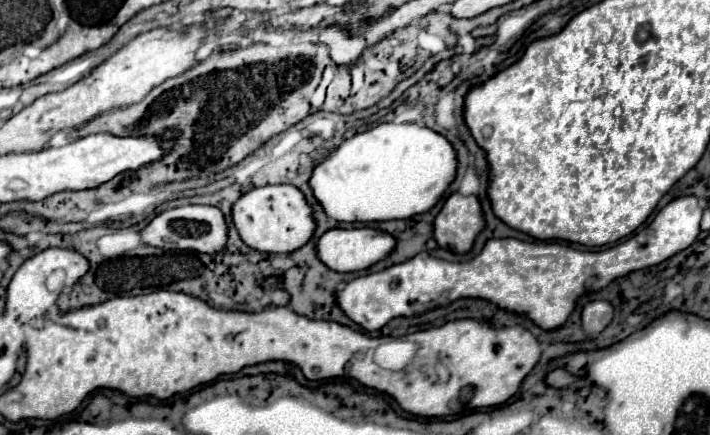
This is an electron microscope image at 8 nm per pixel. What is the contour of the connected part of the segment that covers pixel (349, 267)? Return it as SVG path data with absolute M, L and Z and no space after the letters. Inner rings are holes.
M361 227L361 229L329 229L317 243L317 253L319 259L333 271L339 273L349 273L349 271L363 271L375 265L377 261L385 259L393 249L397 241L393 235L381 231L381 229L371 229L371 227Z

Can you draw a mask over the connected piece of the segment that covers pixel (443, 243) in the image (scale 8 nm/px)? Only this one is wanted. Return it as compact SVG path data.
M453 193L443 209L439 211L437 219L435 219L435 239L439 243L439 247L443 249L449 249L453 253L467 253L471 251L477 235L485 229L485 217L483 217L483 209L481 209L481 203L475 195L461 195L461 193Z

